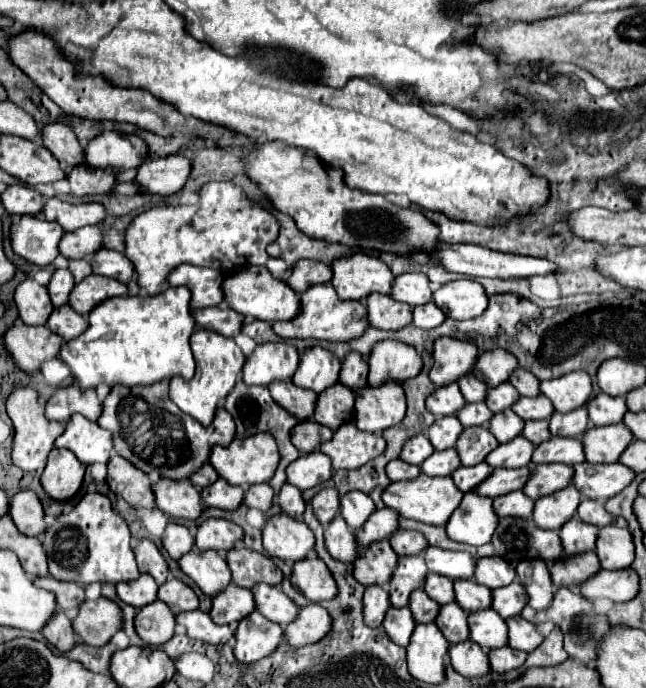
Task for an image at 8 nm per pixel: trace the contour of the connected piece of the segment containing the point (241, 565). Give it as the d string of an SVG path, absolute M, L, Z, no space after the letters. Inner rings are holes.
M233 549L227 551L225 561L231 569L233 575L233 583L251 589L255 583L275 583L275 575L277 575L277 585L283 579L283 573L275 567L275 563L257 551L251 549Z

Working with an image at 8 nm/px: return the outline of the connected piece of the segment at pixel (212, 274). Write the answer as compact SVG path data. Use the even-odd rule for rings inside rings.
M195 265L175 267L167 277L167 283L171 287L185 285L191 291L191 303L189 303L191 309L219 305L223 301L221 281L223 275L219 271L209 267L195 267Z

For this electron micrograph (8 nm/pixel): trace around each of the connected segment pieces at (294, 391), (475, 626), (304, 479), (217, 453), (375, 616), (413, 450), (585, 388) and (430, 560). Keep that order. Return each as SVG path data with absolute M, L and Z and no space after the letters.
M275 381L269 385L269 393L285 411L295 415L299 421L311 419L315 409L315 391L307 391L303 387L295 387L291 381Z
M491 607L471 611L467 617L467 625L471 639L479 643L483 651L503 647L507 643L507 625L503 617L499 617Z
M321 451L301 453L289 467L287 467L287 481L295 487L311 489L317 483L323 483L331 477L331 459Z
M255 433L243 439L235 437L229 447L221 447L221 445L213 447L209 463L219 473L219 477L227 479L231 485L249 487L255 483L267 483L271 479L271 473L275 473L275 467L279 463L279 453L271 433Z
M367 585L363 593L363 621L367 623L367 627L381 627L387 607L391 607L387 599L387 589L377 585Z
M413 435L405 441L405 445L401 449L401 459L407 463L413 463L413 465L421 465L433 451L435 449L425 435Z
M585 371L567 373L549 381L539 381L541 393L551 399L555 411L571 411L589 401L591 377Z
M429 545L423 551L425 563L429 571L435 571L439 575L447 575L451 579L471 579L473 569L475 569L475 557L471 557L469 553L461 553L461 551L447 551L447 549L439 549Z

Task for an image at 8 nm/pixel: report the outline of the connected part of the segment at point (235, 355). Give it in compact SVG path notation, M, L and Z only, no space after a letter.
M209 329L193 331L189 341L191 341L191 351L193 351L193 357L197 363L195 375L189 381L175 375L169 383L169 397L183 413L195 417L201 425L209 425L213 421L215 409L223 403L223 399L229 395L231 387L235 385L237 375L241 373L241 367L245 363L245 355L231 337L225 337L225 335L209 331Z

